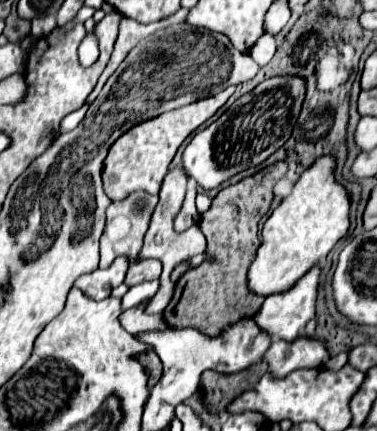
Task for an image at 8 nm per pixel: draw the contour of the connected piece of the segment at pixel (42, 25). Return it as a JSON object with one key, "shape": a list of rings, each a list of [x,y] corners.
{"shape":[[[42,16],[42,18],[34,18],[32,20],[32,34],[42,38],[46,34],[50,34],[56,26],[56,18],[48,18],[48,16]]]}

